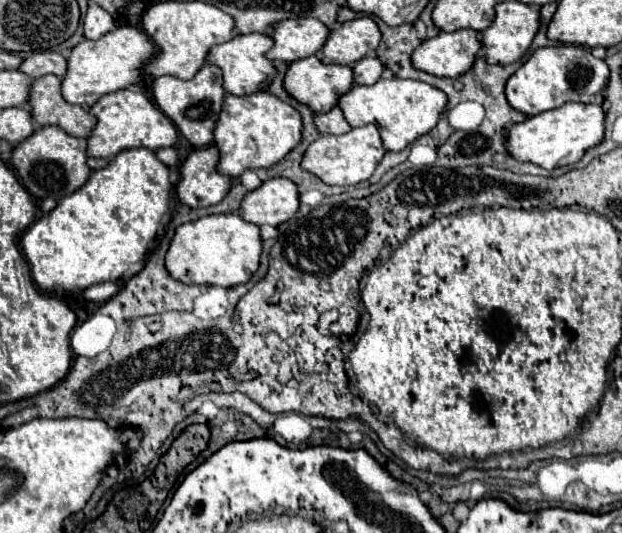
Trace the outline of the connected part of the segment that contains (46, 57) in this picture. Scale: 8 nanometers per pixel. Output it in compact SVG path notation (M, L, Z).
M38 51L38 53L32 53L30 57L26 57L22 61L22 65L18 67L18 71L30 75L32 79L48 75L48 73L52 73L56 77L64 77L66 59L56 51Z

